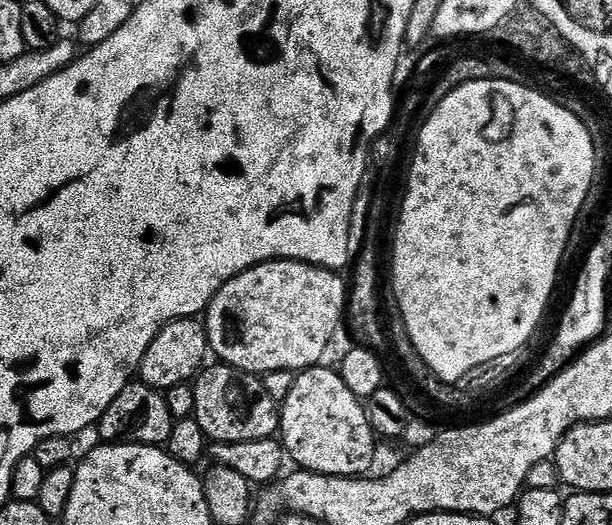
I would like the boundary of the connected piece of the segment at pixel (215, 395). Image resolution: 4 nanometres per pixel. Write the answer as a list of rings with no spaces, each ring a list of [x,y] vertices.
[[[222,362],[216,363],[216,368],[208,367],[198,373],[194,381],[195,414],[193,419],[199,423],[203,435],[208,441],[221,444],[233,442],[253,442],[254,440],[270,440],[279,432],[280,405],[265,390],[262,379],[250,372],[238,372]]]

